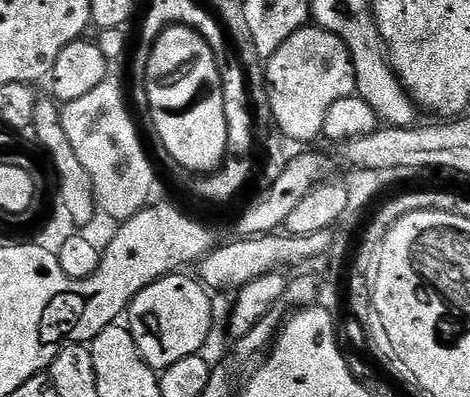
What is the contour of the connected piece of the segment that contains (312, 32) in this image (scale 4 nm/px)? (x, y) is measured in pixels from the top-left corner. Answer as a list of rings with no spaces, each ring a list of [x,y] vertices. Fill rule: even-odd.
[[[306,25],[298,29],[294,35],[287,37],[279,49],[264,64],[265,86],[269,91],[273,123],[282,136],[297,145],[309,145],[313,138],[318,138],[323,129],[323,121],[327,117],[327,109],[335,105],[335,101],[346,99],[354,94],[358,85],[357,73],[353,69],[353,57],[349,47],[335,33],[325,31],[316,25]]]

